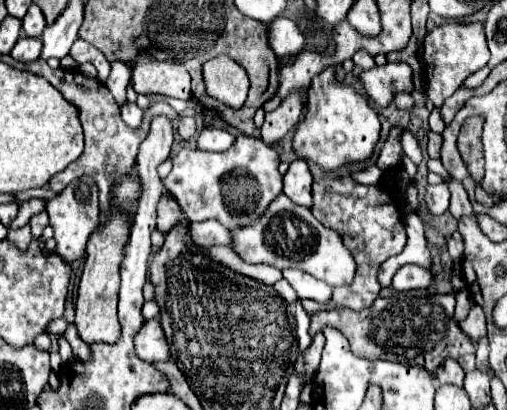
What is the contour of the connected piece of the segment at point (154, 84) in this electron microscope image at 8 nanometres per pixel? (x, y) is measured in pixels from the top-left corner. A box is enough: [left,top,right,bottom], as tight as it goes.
[131,56,191,98]

